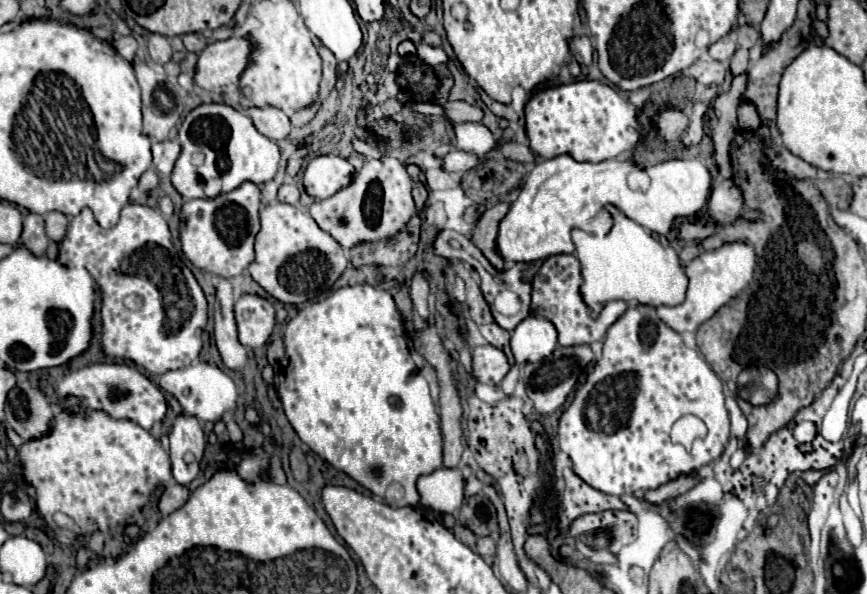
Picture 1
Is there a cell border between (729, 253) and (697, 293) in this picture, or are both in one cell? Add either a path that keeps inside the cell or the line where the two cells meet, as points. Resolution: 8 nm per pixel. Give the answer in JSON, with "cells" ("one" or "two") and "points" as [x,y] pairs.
{"cells":"one","points":[[729,264]]}

